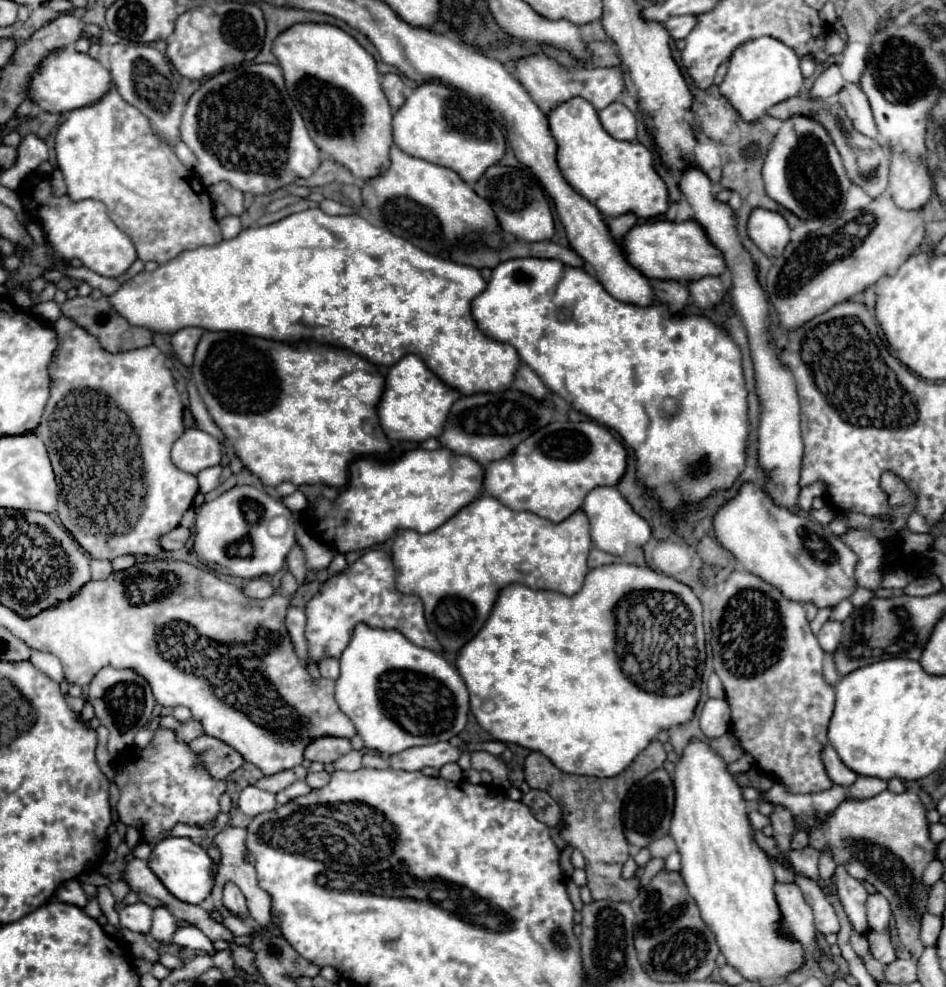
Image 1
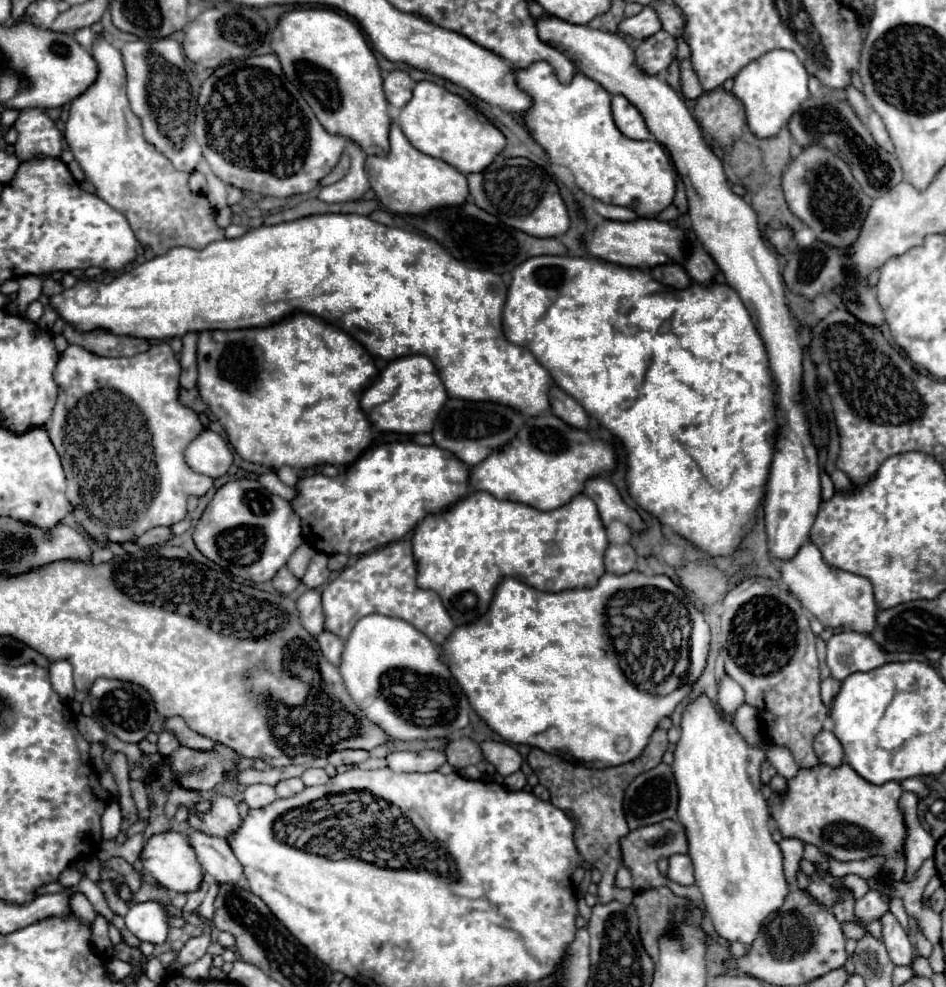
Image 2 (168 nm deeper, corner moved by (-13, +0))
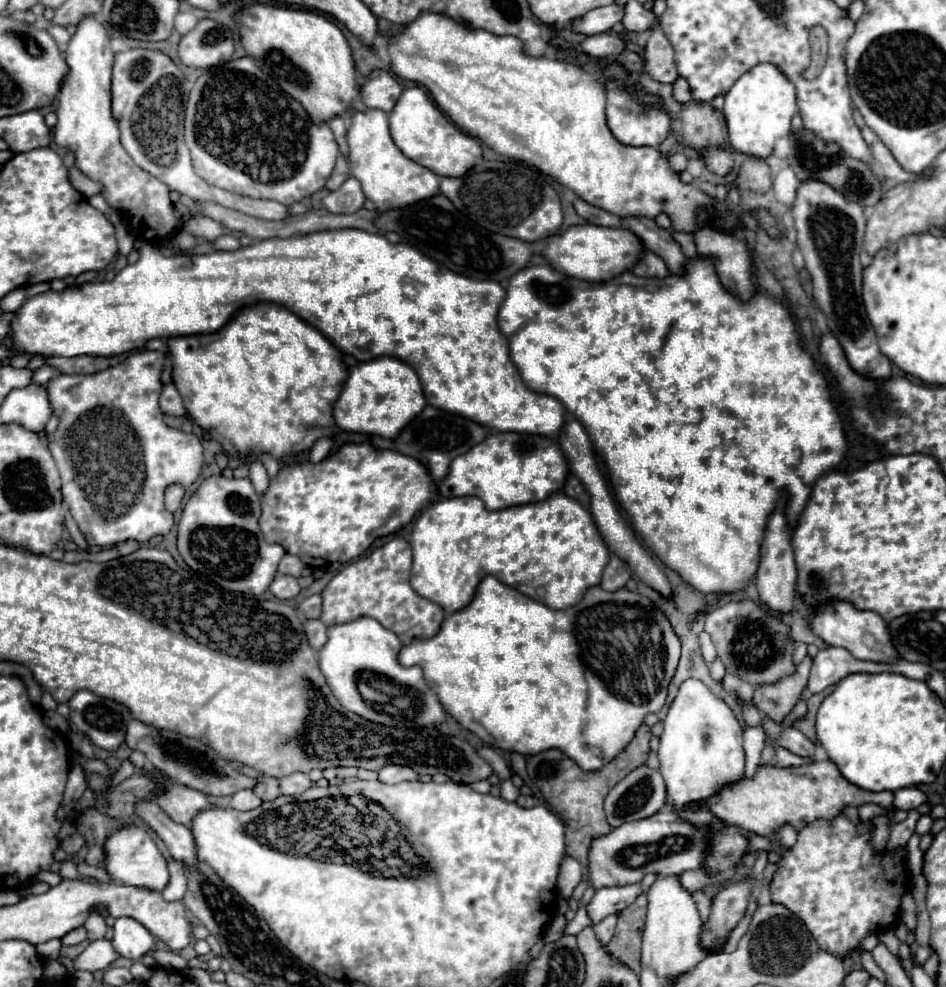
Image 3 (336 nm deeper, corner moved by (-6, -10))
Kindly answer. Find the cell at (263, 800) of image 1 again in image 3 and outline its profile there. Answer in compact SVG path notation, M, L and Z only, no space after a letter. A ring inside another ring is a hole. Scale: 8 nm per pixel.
M249 789L245 791L239 791L233 795L233 801L231 801L231 807L237 809L237 811L251 811L251 809L257 809L263 801Z

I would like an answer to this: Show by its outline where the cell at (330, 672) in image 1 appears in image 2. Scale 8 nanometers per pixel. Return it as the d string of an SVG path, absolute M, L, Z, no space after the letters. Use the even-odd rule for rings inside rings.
M326 629L322 633L318 633L316 641L318 641L322 653L326 655L326 659L330 659L330 663L338 665L338 659L342 655L342 647L344 647L344 641L338 635L334 635L334 633L326 631Z

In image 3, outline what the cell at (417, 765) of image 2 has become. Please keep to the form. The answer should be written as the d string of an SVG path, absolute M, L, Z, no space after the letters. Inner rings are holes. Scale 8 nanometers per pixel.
M385 765L379 771L379 781L383 783L403 783L403 781L417 781L419 773L415 773L407 765Z

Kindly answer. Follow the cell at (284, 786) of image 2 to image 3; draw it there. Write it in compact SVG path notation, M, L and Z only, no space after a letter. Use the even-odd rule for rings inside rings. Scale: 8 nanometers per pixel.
M261 777L255 785L255 793L263 799L263 801L273 801L277 799L279 793L279 779L275 777Z

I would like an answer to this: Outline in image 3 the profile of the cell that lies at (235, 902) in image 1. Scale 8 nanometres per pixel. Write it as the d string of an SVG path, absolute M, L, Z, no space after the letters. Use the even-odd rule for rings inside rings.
M141 801L135 809L135 813L151 827L157 831L157 835L163 839L167 849L177 861L183 861L187 865L193 865L201 869L201 861L197 859L197 845L191 829L185 825L175 823L155 801Z

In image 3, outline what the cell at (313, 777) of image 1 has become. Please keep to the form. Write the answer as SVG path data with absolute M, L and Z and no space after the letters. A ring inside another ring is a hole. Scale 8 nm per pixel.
M293 773L293 775L281 779L281 793L283 795L299 795L311 787L313 787L313 783L311 783L309 775L305 775L305 773Z

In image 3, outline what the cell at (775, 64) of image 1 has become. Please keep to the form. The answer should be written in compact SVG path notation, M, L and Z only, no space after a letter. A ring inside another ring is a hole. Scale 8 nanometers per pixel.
M759 63L743 73L729 89L723 113L729 127L729 141L735 151L767 157L773 153L775 143L791 133L791 119L797 113L795 85L773 63Z

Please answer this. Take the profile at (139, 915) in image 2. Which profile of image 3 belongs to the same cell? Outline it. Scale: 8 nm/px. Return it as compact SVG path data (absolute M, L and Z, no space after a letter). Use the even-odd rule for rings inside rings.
M119 917L113 925L113 947L127 959L139 959L155 947L155 937L147 933L147 927L131 917Z

